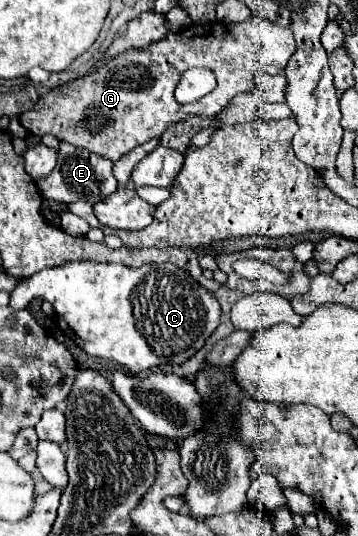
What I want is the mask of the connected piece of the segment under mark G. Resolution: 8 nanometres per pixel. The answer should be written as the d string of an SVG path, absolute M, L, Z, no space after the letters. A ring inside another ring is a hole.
M258 16L236 24L192 26L168 34L140 52L120 54L92 76L50 90L32 110L20 114L20 122L34 136L52 134L60 142L86 148L114 162L134 146L160 138L170 124L184 120L188 114L208 118L220 114L236 94L250 92L256 86L258 72L282 74L294 52L296 42L292 32ZM194 66L212 70L218 84L202 100L178 104L174 90L180 76Z

